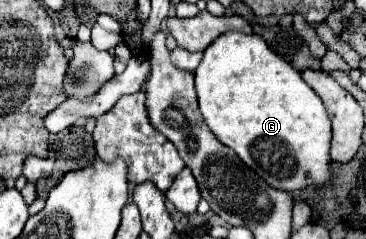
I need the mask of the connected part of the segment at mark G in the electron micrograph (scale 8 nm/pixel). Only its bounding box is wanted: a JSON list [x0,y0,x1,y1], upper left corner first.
[195,32,331,192]

